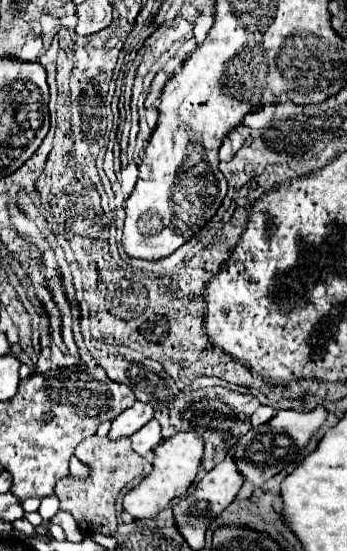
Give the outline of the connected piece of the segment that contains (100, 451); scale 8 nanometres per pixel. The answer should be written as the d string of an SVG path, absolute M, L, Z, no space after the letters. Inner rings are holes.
M90 436L82 444L78 444L74 456L90 468L90 476L88 478L66 476L56 484L54 494L60 498L60 508L76 518L84 534L92 534L92 532L112 534L116 530L114 500L128 482L146 474L146 460L132 450L128 438L110 442L108 438L100 438L100 436Z

